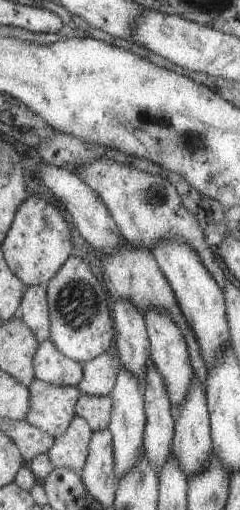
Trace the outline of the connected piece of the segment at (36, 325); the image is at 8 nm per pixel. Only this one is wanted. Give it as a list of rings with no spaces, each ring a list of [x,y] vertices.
[[[46,286],[26,288],[19,316],[32,328],[42,344],[51,339],[51,315]]]

